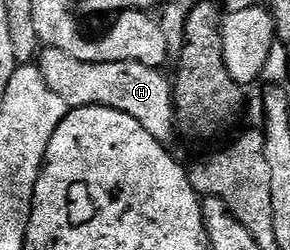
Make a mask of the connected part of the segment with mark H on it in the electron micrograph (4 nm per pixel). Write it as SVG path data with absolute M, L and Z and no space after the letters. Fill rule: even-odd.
M44 47L39 54L39 65L47 88L60 96L70 108L79 106L102 106L127 112L135 116L155 140L172 143L175 135L175 111L173 109L173 88L168 77L161 75L156 66L144 66L138 62L97 63L77 58L76 53L59 52L59 48Z

